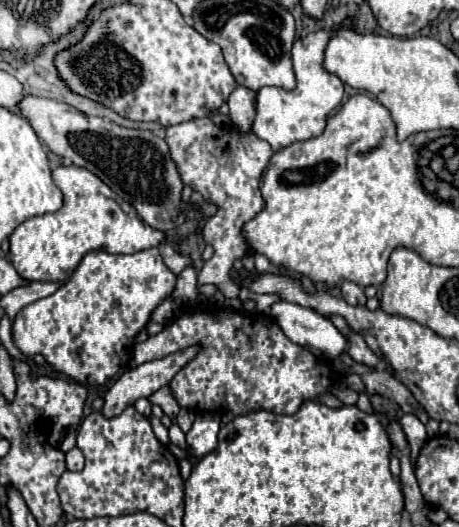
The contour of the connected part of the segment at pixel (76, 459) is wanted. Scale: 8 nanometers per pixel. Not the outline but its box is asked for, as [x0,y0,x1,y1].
[67,448,85,472]

